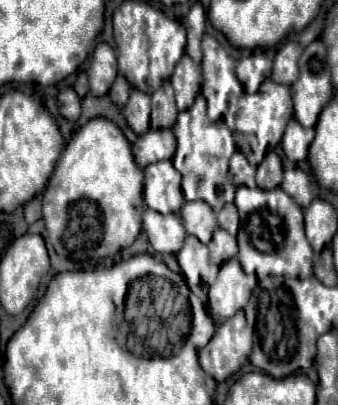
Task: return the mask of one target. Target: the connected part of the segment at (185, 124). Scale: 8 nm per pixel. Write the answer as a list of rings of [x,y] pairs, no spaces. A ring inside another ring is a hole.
[[[199,94],[191,108],[179,112],[173,134],[177,136],[177,152],[171,162],[183,176],[181,188],[185,200],[203,200],[211,204],[215,212],[219,212],[227,202],[233,202],[235,186],[227,180],[227,166],[231,154],[235,152],[235,142],[224,122],[224,116],[213,124],[207,124],[207,104]]]

